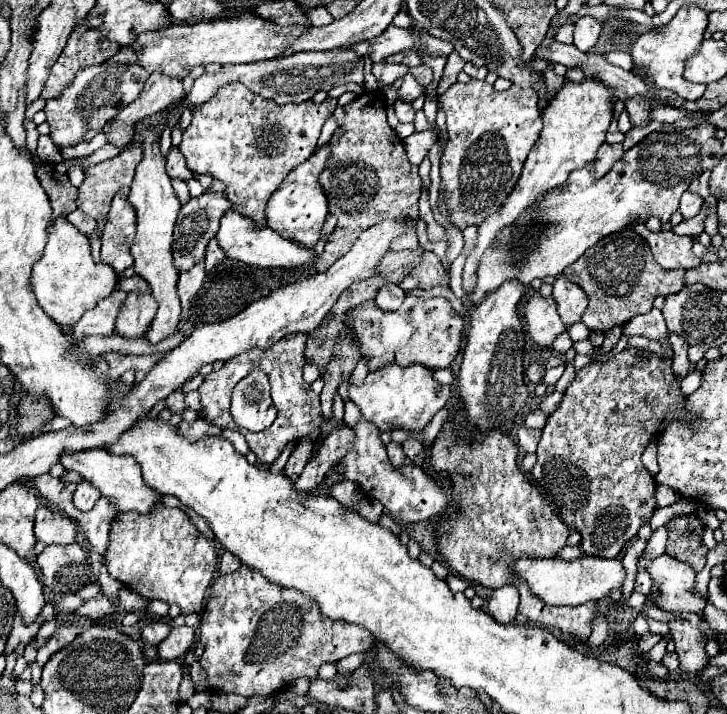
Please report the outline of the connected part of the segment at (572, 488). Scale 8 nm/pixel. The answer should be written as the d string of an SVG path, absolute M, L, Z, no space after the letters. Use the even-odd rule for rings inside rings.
M626 348L610 356L606 362L590 362L564 392L558 410L548 418L538 442L538 462L532 478L544 488L560 518L582 534L582 550L590 556L616 558L620 550L638 536L642 522L646 524L656 510L656 482L644 468L640 456L648 442L676 420L688 418L688 398L680 390L680 380L672 372L672 360L658 354L644 356L638 348Z

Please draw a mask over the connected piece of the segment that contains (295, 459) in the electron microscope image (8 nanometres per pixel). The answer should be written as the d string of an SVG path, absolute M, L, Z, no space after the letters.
M308 438L308 440L300 440L298 446L294 448L290 460L288 460L286 466L284 466L284 474L288 474L288 478L292 478L292 482L300 476L300 472L302 472L304 466L306 466L306 462L310 460L312 450L314 450L314 444L316 444L316 442Z

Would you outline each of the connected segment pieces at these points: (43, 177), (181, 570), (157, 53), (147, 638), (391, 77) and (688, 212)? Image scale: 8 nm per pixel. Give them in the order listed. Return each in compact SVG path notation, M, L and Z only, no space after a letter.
M40 164L36 176L46 190L50 204L52 204L52 218L66 216L76 208L78 188L74 188L66 174L58 174L52 164Z
M162 502L152 512L122 512L110 526L110 542L104 554L108 574L146 600L178 604L184 614L200 612L208 586L218 570L214 540L206 540L194 522L180 508L168 508Z
M242 12L240 16L232 16L232 18L200 20L194 24L174 24L168 30L140 34L140 38L132 46L136 50L142 48L138 58L146 70L150 70L150 72L160 70L168 76L184 78L194 66L200 66L200 64L204 64L204 66L210 62L246 64L246 62L262 62L262 60L246 60L246 58L264 58L264 60L278 58L306 30L308 30L308 26L302 26L302 24L278 26L276 22L260 18L252 12Z
M156 620L156 622L150 622L150 624L146 624L146 626L142 628L140 640L158 646L168 634L170 634L170 626L168 626L164 620Z
M374 62L372 64L372 74L382 84L392 84L398 76L404 76L406 72L408 72L408 68L402 64L388 64L388 62Z
M686 192L686 194L682 194L680 214L688 220L688 218L692 218L692 216L698 214L698 210L700 210L702 204L704 204L704 200L702 200L698 194L690 194L690 192Z

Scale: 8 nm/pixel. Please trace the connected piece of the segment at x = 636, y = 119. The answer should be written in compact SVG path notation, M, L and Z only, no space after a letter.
M634 96L630 102L626 102L626 110L630 114L630 122L632 126L644 126L650 122L648 114L650 114L650 102L640 98L640 96Z

